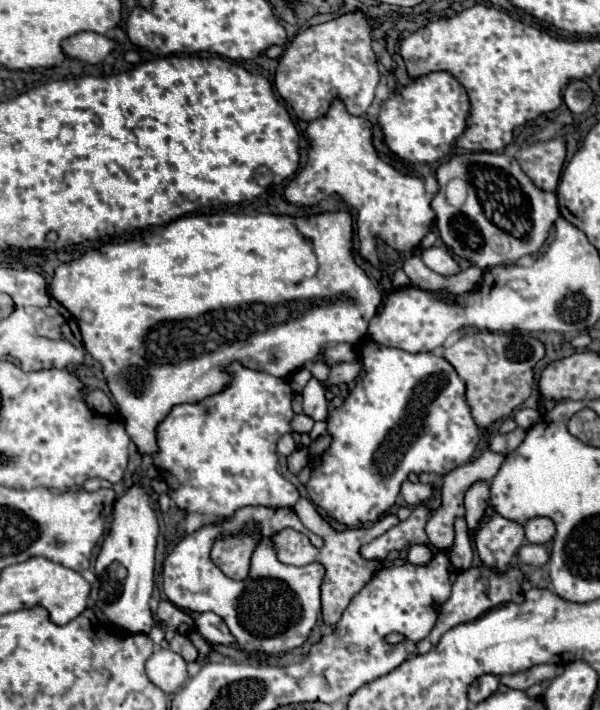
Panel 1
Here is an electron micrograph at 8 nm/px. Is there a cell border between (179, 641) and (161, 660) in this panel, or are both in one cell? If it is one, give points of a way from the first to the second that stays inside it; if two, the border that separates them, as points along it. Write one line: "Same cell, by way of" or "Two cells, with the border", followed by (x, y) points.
Two cells, with the border (170, 649), (173, 652), (177, 652), (177, 654), (183, 656), (183, 658), (189, 664)

